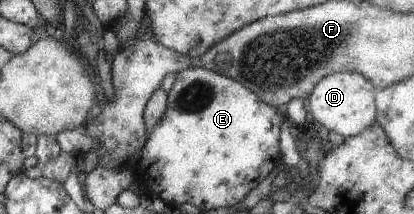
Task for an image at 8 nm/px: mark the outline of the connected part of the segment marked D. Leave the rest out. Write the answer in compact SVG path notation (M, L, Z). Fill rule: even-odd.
M337 71L323 77L308 94L307 110L312 118L328 131L345 137L358 135L376 117L374 94L377 89L361 74L353 71Z

